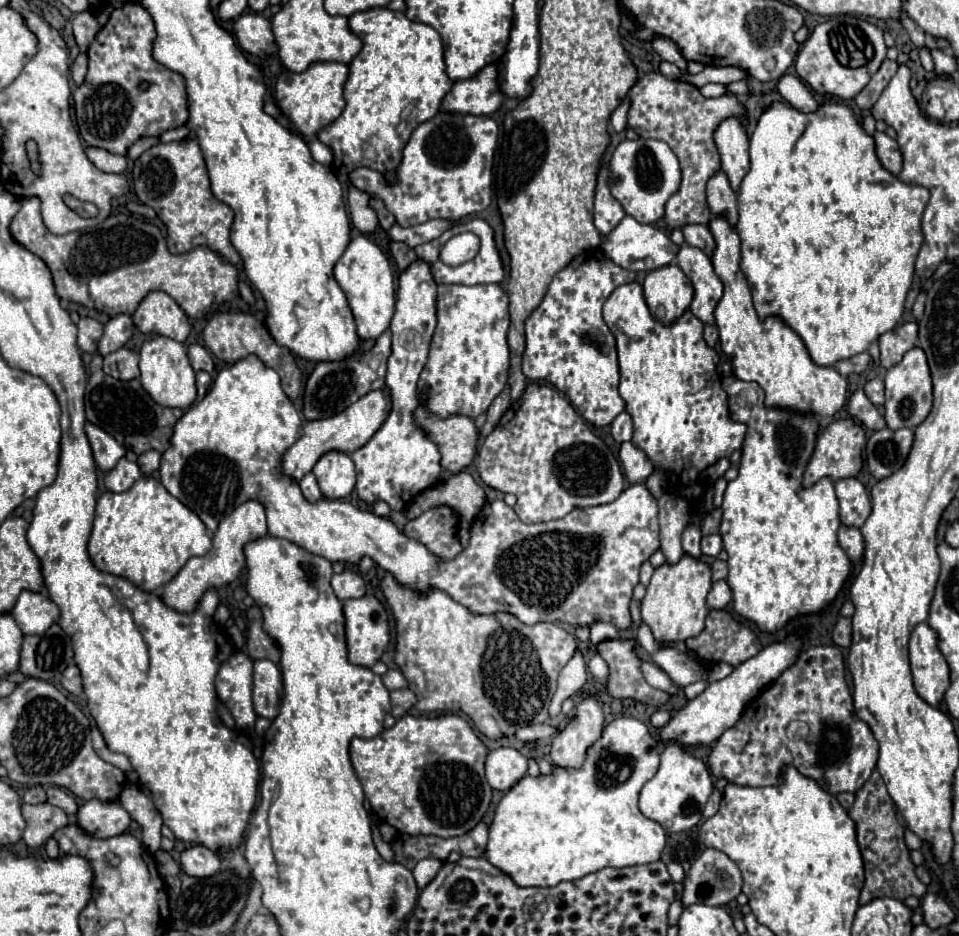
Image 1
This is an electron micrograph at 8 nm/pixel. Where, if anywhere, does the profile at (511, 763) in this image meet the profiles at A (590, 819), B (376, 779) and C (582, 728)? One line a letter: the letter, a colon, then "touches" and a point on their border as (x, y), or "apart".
A: touches (516, 782)
B: touches (484, 773)
C: apart

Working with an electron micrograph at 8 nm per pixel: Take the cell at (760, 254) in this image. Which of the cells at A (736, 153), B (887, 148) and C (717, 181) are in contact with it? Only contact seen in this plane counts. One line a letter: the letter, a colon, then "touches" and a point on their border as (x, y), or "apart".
A: touches (749, 165)
B: touches (879, 159)
C: touches (737, 209)

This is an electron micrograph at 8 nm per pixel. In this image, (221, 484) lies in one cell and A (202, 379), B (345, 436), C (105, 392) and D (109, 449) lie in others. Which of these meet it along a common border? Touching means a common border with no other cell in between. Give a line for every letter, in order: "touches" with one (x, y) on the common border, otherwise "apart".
A: touches (208, 389)
B: touches (284, 452)
C: touches (172, 432)
D: apart

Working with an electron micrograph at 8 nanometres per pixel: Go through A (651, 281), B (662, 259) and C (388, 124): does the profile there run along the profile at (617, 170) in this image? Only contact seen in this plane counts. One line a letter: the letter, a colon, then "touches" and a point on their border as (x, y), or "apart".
A: apart
B: touches (639, 221)
C: apart

